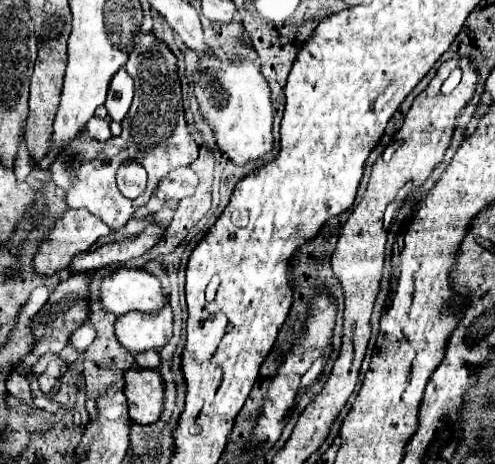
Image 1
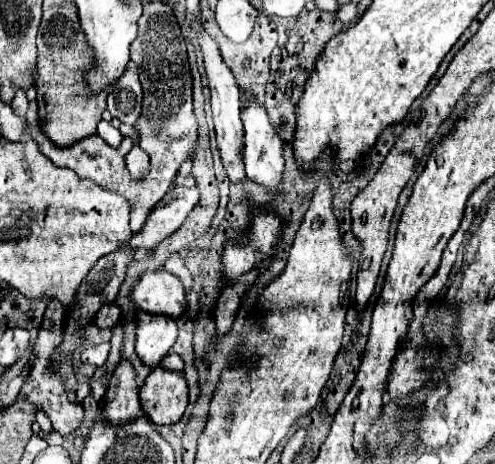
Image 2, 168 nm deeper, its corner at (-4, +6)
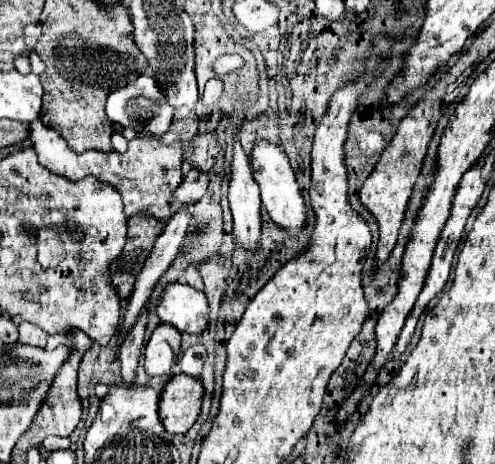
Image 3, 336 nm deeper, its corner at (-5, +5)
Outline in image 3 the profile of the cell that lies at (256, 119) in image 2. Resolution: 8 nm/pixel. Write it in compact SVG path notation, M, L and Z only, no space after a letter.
M257 140L253 148L253 178L261 190L261 202L263 208L267 210L269 218L283 228L287 234L297 236L305 224L307 224L307 208L303 202L303 196L299 192L299 186L295 182L295 172L289 164L289 158L285 156L283 148L273 146L265 140Z

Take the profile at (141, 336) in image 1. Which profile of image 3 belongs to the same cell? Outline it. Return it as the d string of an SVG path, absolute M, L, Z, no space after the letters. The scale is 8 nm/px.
M159 324L145 346L145 372L149 376L171 374L179 348L181 334L169 324Z

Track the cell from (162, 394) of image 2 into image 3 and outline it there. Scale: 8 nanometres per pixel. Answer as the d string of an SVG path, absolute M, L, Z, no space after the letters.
M185 374L171 376L159 402L163 426L171 434L187 434L197 422L205 388L201 380Z

